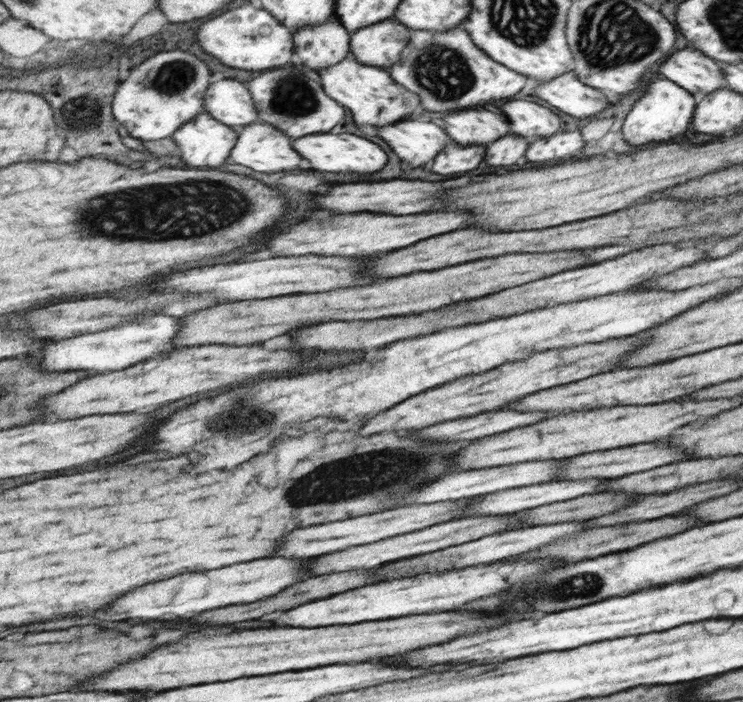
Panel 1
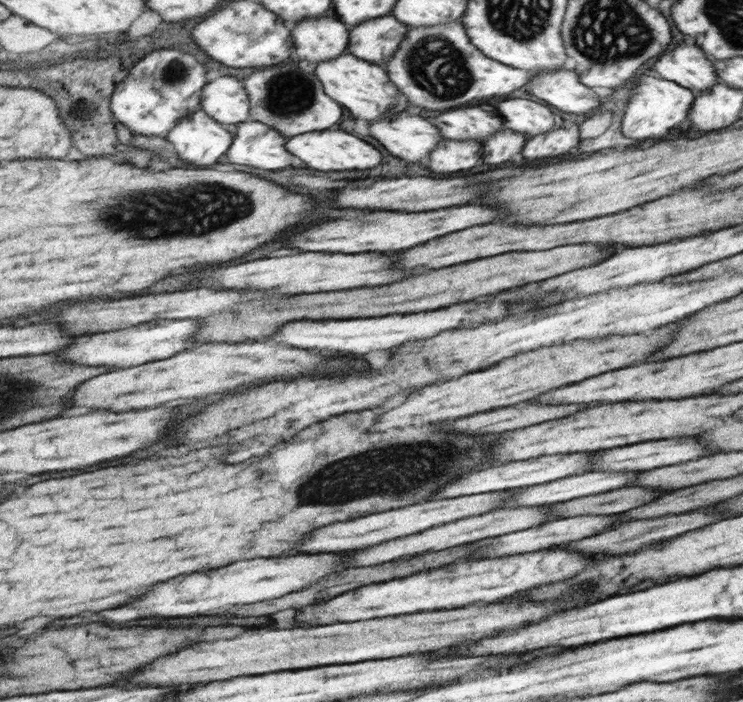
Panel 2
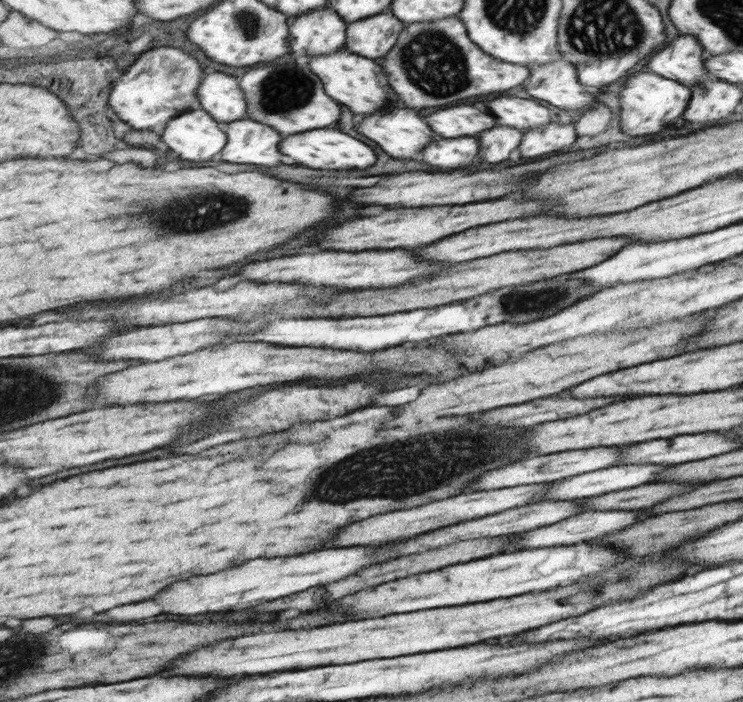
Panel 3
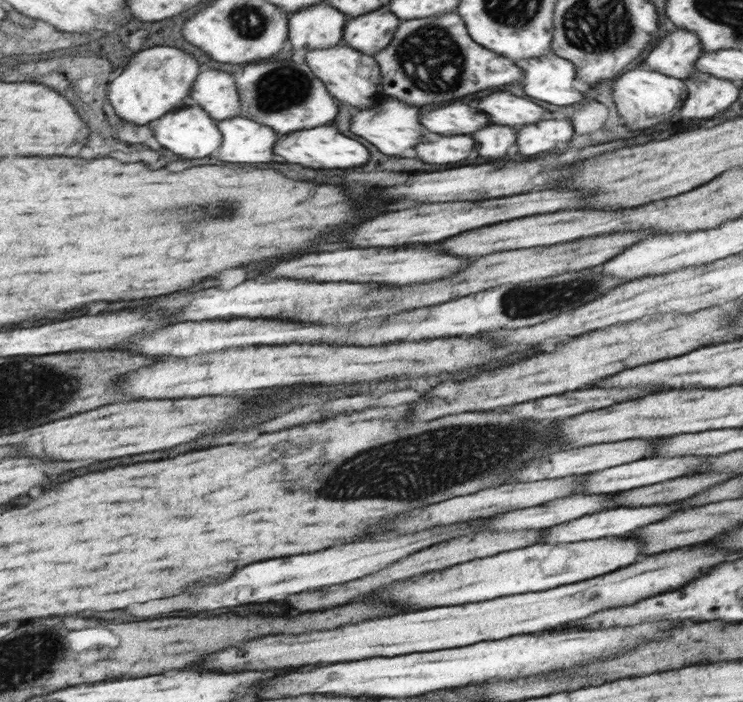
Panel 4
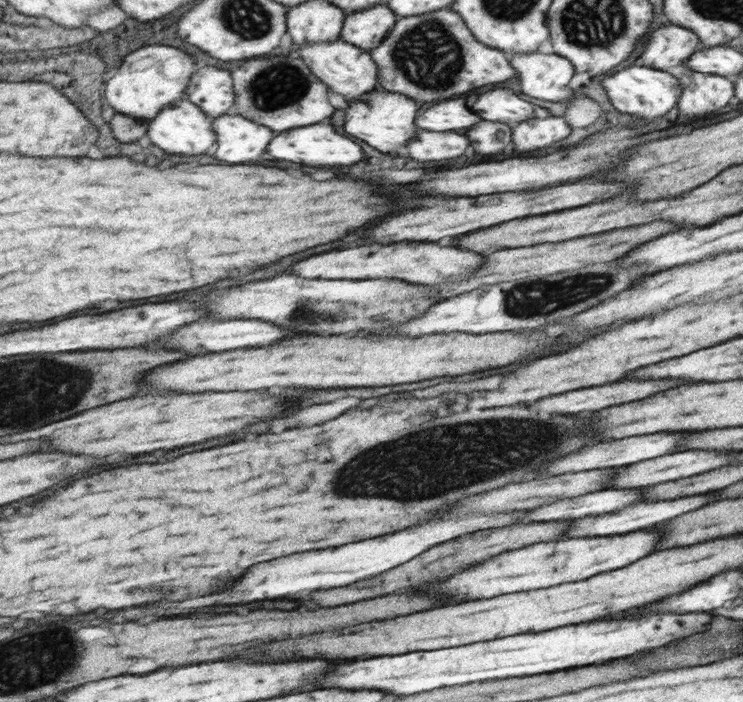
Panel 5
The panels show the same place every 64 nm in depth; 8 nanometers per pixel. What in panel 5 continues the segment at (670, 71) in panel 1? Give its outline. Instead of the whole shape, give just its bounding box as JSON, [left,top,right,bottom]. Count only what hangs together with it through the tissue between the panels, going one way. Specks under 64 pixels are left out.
[634,23,701,70]

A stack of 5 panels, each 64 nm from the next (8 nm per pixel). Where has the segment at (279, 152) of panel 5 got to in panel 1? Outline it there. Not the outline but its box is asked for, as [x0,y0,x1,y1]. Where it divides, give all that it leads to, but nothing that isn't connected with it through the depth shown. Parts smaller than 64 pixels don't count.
[294,134,388,174]

